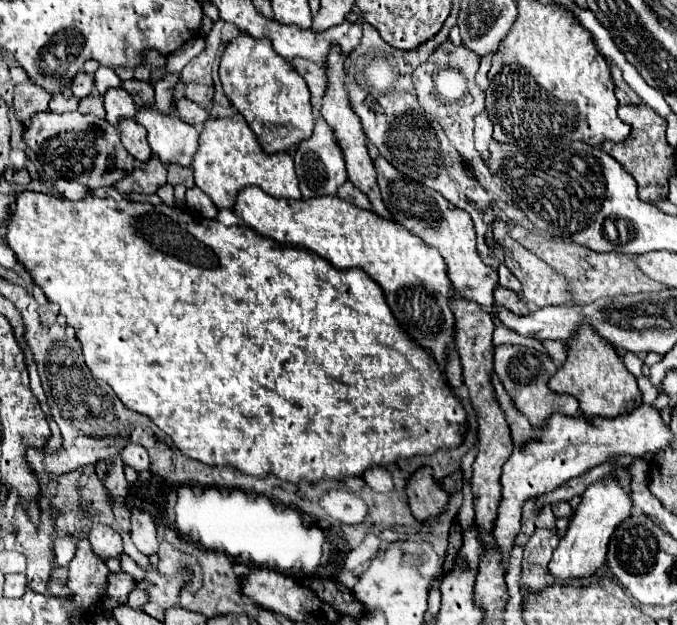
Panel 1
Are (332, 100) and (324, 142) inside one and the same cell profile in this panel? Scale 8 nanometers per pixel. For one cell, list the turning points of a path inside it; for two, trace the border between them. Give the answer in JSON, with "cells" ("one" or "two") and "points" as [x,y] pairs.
{"cells":"two","points":[[319,114],[333,129],[336,143],[339,145],[345,159],[348,179]]}

